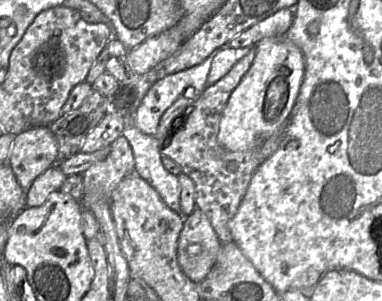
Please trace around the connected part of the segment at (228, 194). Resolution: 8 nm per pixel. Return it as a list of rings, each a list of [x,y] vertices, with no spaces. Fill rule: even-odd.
[[[255,45],[221,79],[205,87],[188,114],[184,115],[182,121],[176,121],[164,141],[160,141],[162,156],[175,161],[194,182],[196,207],[208,217],[222,243],[233,241],[228,224],[238,210],[253,173],[259,167],[258,148],[233,152],[224,149],[217,141],[222,112],[254,57]]]

